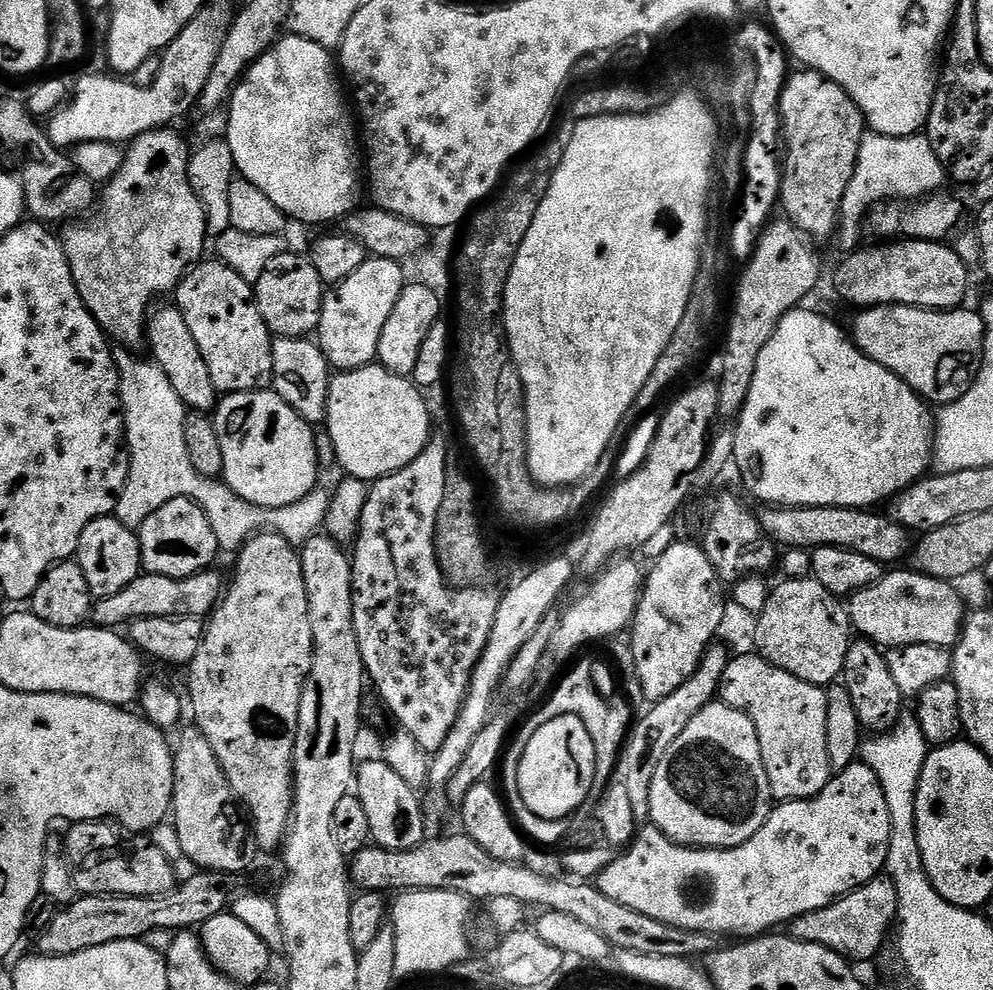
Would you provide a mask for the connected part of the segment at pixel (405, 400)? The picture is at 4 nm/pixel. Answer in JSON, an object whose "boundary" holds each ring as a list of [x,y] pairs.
{"boundary":[[[379,363],[341,372],[328,381],[326,429],[336,460],[348,476],[375,482],[410,466],[433,435],[432,424],[425,393],[409,377],[390,374]]]}

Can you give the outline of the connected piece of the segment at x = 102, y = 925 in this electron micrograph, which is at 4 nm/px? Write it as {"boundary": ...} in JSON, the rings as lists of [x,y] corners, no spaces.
{"boundary":[[[196,874],[181,883],[165,896],[85,896],[61,907],[54,922],[46,931],[39,933],[41,956],[69,956],[94,946],[106,946],[106,942],[144,940],[151,932],[175,933],[177,930],[192,930],[205,924],[210,918],[220,915],[230,904],[227,896],[213,877]]]}

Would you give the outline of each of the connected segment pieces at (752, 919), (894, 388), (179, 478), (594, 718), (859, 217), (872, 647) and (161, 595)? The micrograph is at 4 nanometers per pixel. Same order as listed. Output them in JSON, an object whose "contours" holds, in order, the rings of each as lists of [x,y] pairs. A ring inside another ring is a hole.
{"contours":[[[[863,762],[851,764],[846,770],[836,772],[826,787],[812,800],[799,802],[780,802],[773,807],[766,823],[760,827],[758,834],[737,848],[681,848],[673,840],[668,840],[654,826],[644,826],[637,831],[635,839],[625,851],[625,856],[617,855],[611,864],[603,868],[598,877],[598,887],[606,898],[614,898],[614,902],[622,902],[630,910],[638,910],[638,914],[646,914],[658,922],[664,922],[674,928],[690,932],[706,932],[713,938],[719,936],[736,936],[732,938],[755,938],[771,933],[779,924],[787,920],[796,920],[799,916],[808,916],[811,912],[820,912],[832,903],[843,901],[854,890],[858,890],[866,882],[876,879],[884,872],[886,854],[890,846],[890,818],[886,806],[886,794],[878,782],[878,778]]],[[[801,306],[793,308],[780,319],[779,326],[774,330],[774,334],[770,338],[770,342],[766,342],[766,350],[762,350],[762,354],[758,354],[758,366],[754,370],[754,382],[750,386],[750,394],[744,403],[744,409],[741,410],[736,424],[736,436],[734,435],[734,464],[736,460],[736,468],[740,471],[740,480],[748,487],[748,492],[756,500],[761,500],[762,503],[768,504],[764,506],[779,506],[781,508],[859,508],[861,510],[872,510],[885,500],[891,501],[900,492],[905,492],[911,484],[917,484],[919,480],[925,479],[926,473],[933,467],[934,464],[934,416],[930,411],[929,405],[920,397],[920,395],[906,383],[905,380],[899,380],[896,375],[890,370],[886,370],[882,366],[878,366],[873,360],[861,354],[860,349],[850,339],[849,333],[844,332],[832,320],[823,320],[816,312],[807,312],[807,307]]],[[[120,350],[115,353],[116,369],[120,371],[120,406],[124,414],[124,434],[126,437],[126,451],[128,453],[128,481],[122,490],[122,494],[116,503],[116,511],[114,515],[126,525],[127,528],[136,530],[139,529],[142,522],[146,522],[146,518],[150,518],[150,514],[154,514],[154,510],[158,510],[162,506],[166,506],[166,502],[174,502],[174,498],[186,498],[193,500],[203,512],[210,514],[212,525],[214,526],[214,534],[220,543],[221,553],[231,554],[239,553],[240,549],[244,547],[247,540],[252,540],[254,537],[259,536],[261,532],[273,532],[278,534],[286,540],[288,545],[294,549],[301,549],[306,542],[310,542],[310,538],[321,535],[324,523],[326,522],[326,512],[330,510],[332,502],[331,495],[327,491],[323,492],[323,487],[317,486],[310,494],[306,494],[306,498],[302,502],[291,504],[285,508],[263,508],[262,506],[254,506],[254,502],[246,502],[246,498],[238,498],[238,494],[234,494],[234,490],[230,490],[227,484],[221,482],[219,479],[208,480],[202,474],[198,474],[198,470],[194,470],[194,466],[190,462],[190,454],[186,454],[186,434],[184,433],[184,417],[186,409],[184,403],[178,398],[178,394],[174,394],[174,386],[170,386],[170,378],[166,378],[166,374],[161,370],[159,364],[153,362],[151,359],[139,360],[136,354],[128,350]]],[[[586,662],[586,664],[578,665],[557,686],[556,693],[525,722],[524,729],[520,733],[518,733],[519,731],[515,733],[514,739],[507,745],[502,757],[502,764],[520,764],[522,762],[522,754],[526,750],[530,738],[534,734],[538,734],[538,730],[542,730],[542,726],[546,726],[546,722],[550,722],[554,718],[562,718],[563,716],[577,716],[582,718],[586,730],[590,730],[590,738],[594,742],[597,769],[615,769],[619,765],[621,752],[627,741],[630,725],[634,720],[634,712],[627,699],[620,698],[617,704],[610,703],[614,702],[609,702],[596,690],[595,682],[592,680],[592,664]]],[[[917,134],[906,138],[865,135],[858,150],[858,162],[854,178],[846,186],[838,217],[841,229],[856,232],[865,223],[866,217],[881,202],[916,202],[921,198],[939,193],[946,181],[942,162],[934,154],[927,135]]],[[[856,638],[848,645],[842,687],[850,694],[854,710],[858,710],[860,726],[865,733],[883,734],[892,731],[900,723],[902,713],[905,711],[903,708],[906,697],[900,693],[894,677],[890,675],[887,655],[872,641]]],[[[216,570],[199,572],[185,580],[142,574],[122,594],[114,594],[114,598],[96,600],[92,606],[91,623],[97,628],[119,629],[119,624],[127,625],[142,618],[166,618],[167,616],[190,616],[204,618],[219,604],[222,595],[220,576]]]]}

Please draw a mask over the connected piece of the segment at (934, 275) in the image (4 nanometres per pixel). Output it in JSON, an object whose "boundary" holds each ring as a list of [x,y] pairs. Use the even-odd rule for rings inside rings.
{"boundary":[[[898,240],[888,246],[852,253],[838,268],[834,288],[858,310],[910,305],[932,311],[951,311],[965,303],[969,267],[947,245],[932,240]]]}

